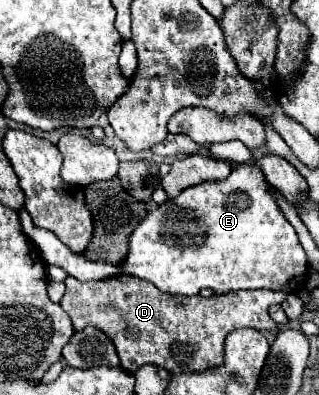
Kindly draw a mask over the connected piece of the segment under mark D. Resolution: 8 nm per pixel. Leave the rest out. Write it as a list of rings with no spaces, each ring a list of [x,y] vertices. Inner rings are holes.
[[[123,274],[85,284],[69,276],[65,286],[67,292],[61,298],[61,308],[69,314],[75,330],[95,326],[105,332],[115,344],[123,370],[135,372],[143,364],[157,364],[173,374],[219,366],[223,362],[225,336],[237,328],[277,330],[277,322],[271,320],[267,310],[269,306],[281,304],[289,295],[257,289],[235,290],[211,298],[171,296],[147,280]]]

